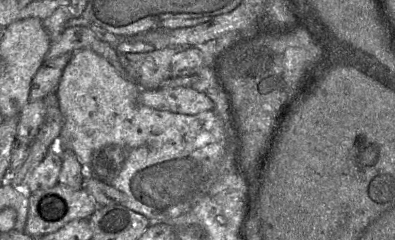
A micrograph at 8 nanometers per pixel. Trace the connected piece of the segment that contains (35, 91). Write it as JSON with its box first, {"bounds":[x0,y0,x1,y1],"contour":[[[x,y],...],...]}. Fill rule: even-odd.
{"bounds":[30,53,72,101],"contour":[[[69,53],[44,60],[32,79],[30,101],[44,100],[49,94],[55,91],[62,72],[71,56],[72,53]]]}

